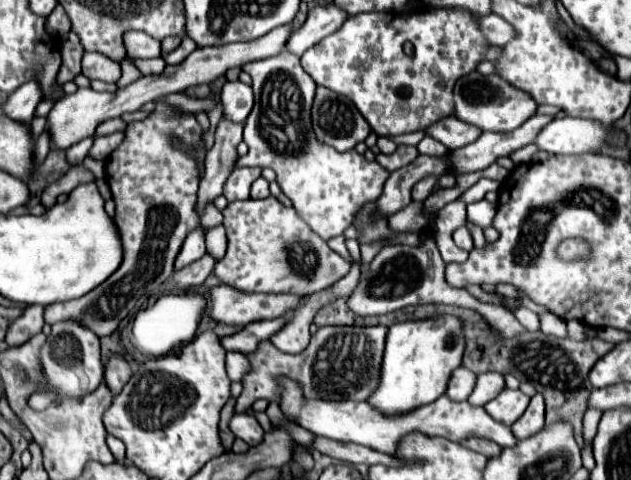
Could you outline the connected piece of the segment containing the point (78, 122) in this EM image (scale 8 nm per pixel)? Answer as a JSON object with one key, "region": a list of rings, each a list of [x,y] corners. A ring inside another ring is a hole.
{"region":[[[291,25],[285,27],[277,27],[273,31],[269,31],[265,37],[255,39],[255,41],[247,41],[247,43],[227,43],[221,47],[199,47],[195,49],[183,63],[179,65],[167,65],[165,73],[159,75],[145,75],[137,81],[133,81],[131,85],[117,89],[115,93],[99,93],[93,89],[77,89],[73,95],[63,95],[61,99],[55,101],[53,109],[47,115],[49,121],[49,133],[51,133],[51,143],[55,149],[69,149],[73,143],[91,137],[95,133],[95,127],[107,119],[119,117],[123,113],[131,113],[141,109],[141,105],[145,105],[147,101],[155,101],[157,97],[165,97],[169,93],[181,93],[189,87],[197,87],[201,83],[209,85],[211,79],[217,79],[221,75],[225,75],[227,69],[231,67],[241,67],[243,63],[249,61],[257,61],[257,59],[267,59],[273,55],[279,55],[283,51],[285,39],[291,35]]]}

